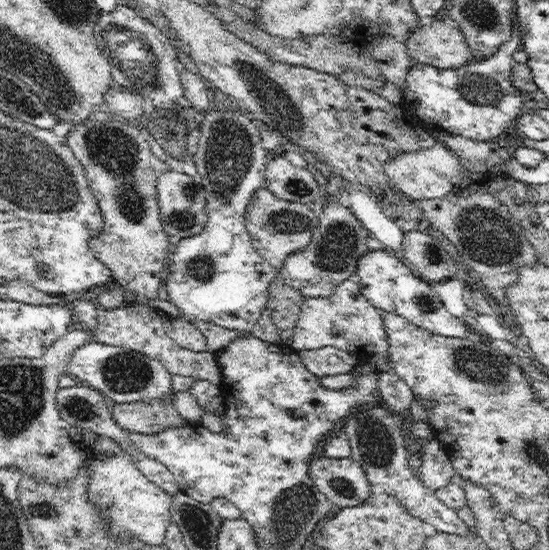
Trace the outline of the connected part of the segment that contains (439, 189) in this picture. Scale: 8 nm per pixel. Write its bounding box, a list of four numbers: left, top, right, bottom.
[384,142,462,199]

